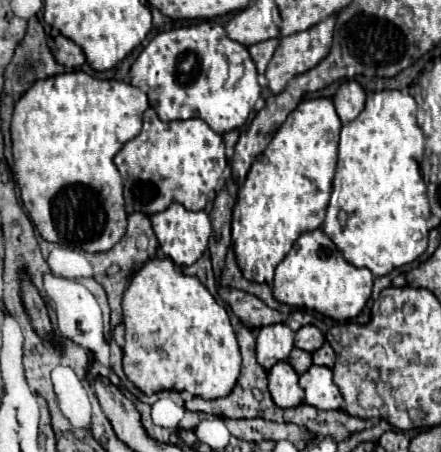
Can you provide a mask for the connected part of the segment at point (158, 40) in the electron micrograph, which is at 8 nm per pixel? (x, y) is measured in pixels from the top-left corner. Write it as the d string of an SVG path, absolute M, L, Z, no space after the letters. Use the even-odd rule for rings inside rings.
M200 22L178 30L160 32L136 58L130 68L132 84L146 92L150 106L162 122L202 118L216 134L226 134L246 124L256 100L260 98L260 84L256 66L244 46L230 40L226 30L216 22ZM194 56L196 64L184 72L182 62ZM228 62L240 62L244 76L232 86L226 86Z

